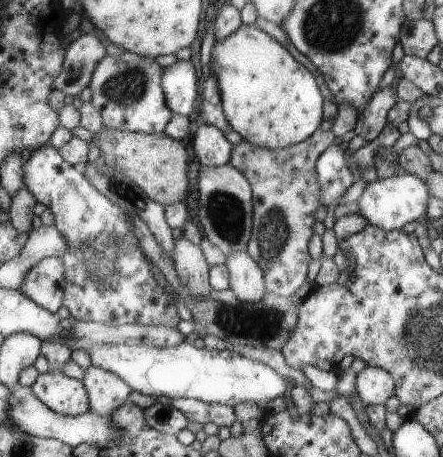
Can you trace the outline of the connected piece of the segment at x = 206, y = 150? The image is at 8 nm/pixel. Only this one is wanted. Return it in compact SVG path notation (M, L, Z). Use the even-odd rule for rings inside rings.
M200 123L198 129L190 137L193 151L202 165L219 167L228 163L233 144L220 129Z

